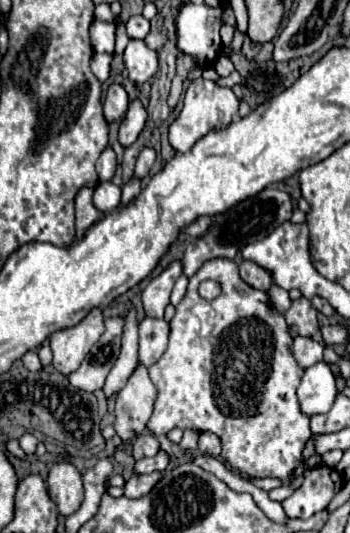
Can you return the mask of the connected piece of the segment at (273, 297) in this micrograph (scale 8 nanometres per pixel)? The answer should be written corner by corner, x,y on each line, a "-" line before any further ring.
273,284
273,286
267,290
267,296
269,296
273,308
275,308
279,314
285,314
285,312
289,310
289,306
291,306
291,298
289,298
287,290
283,290
283,288
279,288
279,286

